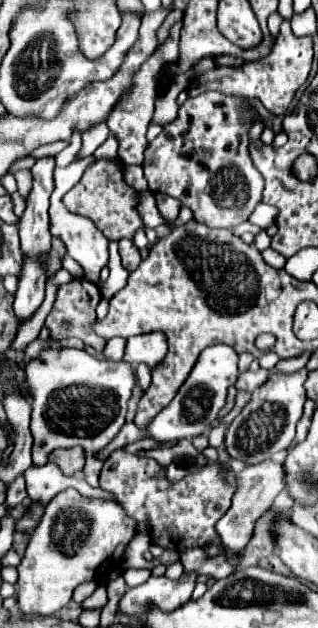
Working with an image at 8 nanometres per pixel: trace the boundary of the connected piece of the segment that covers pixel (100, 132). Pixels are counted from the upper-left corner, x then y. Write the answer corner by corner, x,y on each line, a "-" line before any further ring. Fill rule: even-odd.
105,122
93,124
89,130
83,132
83,148
81,148
81,152
77,156
81,156
81,158
91,156
107,140
107,136
109,136
109,128
107,128

